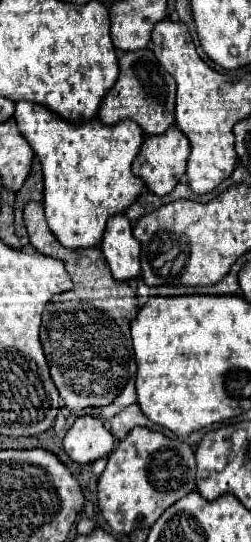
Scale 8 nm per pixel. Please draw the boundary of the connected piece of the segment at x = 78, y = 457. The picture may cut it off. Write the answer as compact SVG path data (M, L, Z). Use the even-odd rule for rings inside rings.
M82 415L64 437L64 451L76 463L92 463L114 449L114 437L98 417Z

